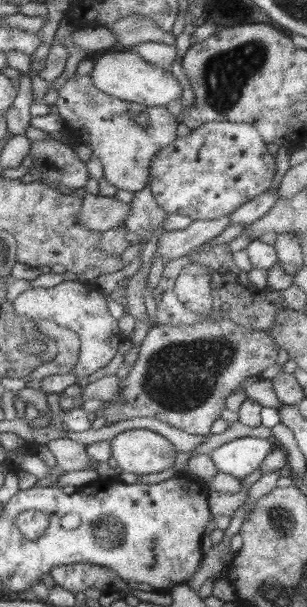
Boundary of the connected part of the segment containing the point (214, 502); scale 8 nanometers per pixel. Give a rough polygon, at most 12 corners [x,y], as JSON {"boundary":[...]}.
{"boundary":[[262,473],[245,476],[238,492],[209,491],[211,516],[231,517]]}

